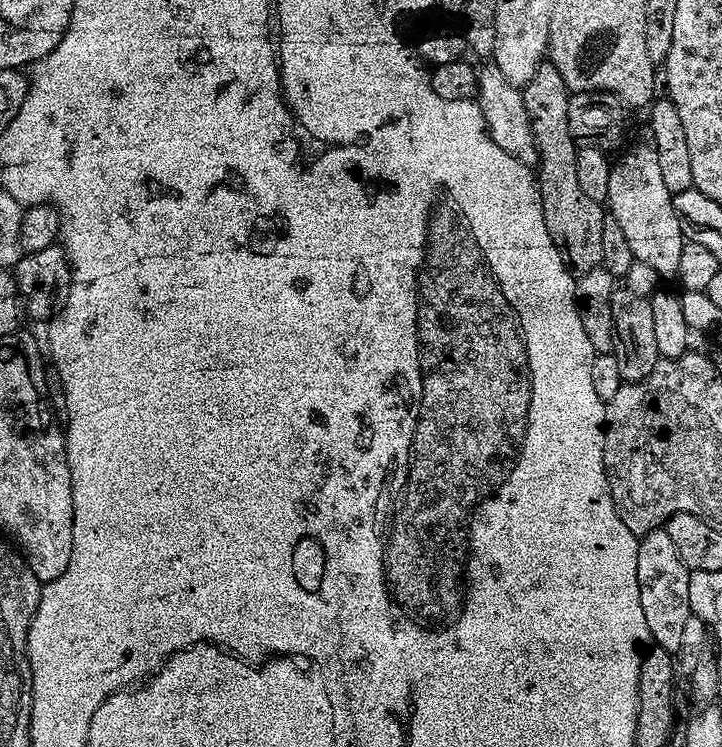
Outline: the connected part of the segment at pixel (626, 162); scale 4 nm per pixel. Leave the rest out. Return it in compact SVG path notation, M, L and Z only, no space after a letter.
M651 144L630 151L613 163L607 205L610 214L622 228L635 259L649 263L662 278L676 276L679 255L686 243L681 234L681 224L673 208L673 193L666 189L662 170L659 169L658 152Z

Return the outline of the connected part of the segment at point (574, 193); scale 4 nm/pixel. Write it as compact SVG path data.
M550 62L538 66L536 76L523 85L522 91L532 133L536 135L538 183L546 230L562 254L569 272L581 278L602 265L602 226L606 208L601 201L590 198L578 183L578 173L574 170L578 144L568 129L570 93L566 82L562 82L562 74L558 74Z

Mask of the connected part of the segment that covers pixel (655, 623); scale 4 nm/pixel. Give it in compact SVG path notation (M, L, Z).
M664 528L639 537L638 546L638 594L642 598L642 615L646 617L648 635L655 647L664 648L673 654L682 646L682 629L686 618L693 616L690 606L690 569L678 558L674 542Z

